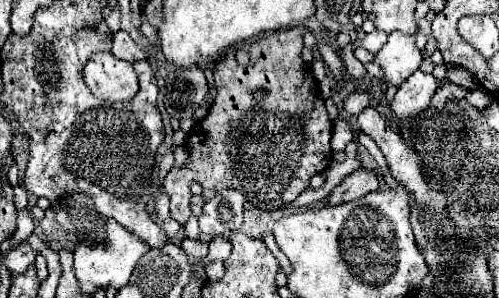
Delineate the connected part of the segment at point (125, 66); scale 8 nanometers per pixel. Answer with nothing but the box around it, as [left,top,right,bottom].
[83,52,139,102]

